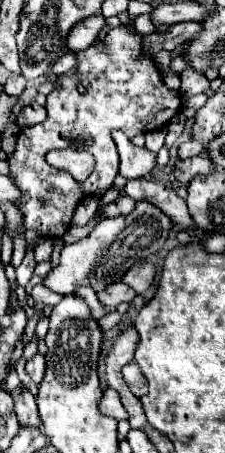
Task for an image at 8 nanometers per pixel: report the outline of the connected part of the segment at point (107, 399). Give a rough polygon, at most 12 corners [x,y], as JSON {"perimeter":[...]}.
{"perimeter":[[106,389],[98,409],[106,417],[128,419],[120,397],[114,389]]}

